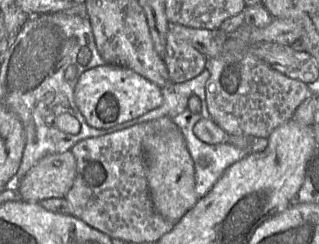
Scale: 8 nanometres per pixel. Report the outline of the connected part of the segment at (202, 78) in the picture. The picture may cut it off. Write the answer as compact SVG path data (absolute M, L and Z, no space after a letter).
M207 68L197 77L182 83L173 83L169 87L162 88L165 93L162 93L163 103L143 115L141 115L141 123L160 118L173 118L187 108L187 103L192 95L196 95L201 100L201 115L209 117L209 112L206 103L205 84L210 76Z

